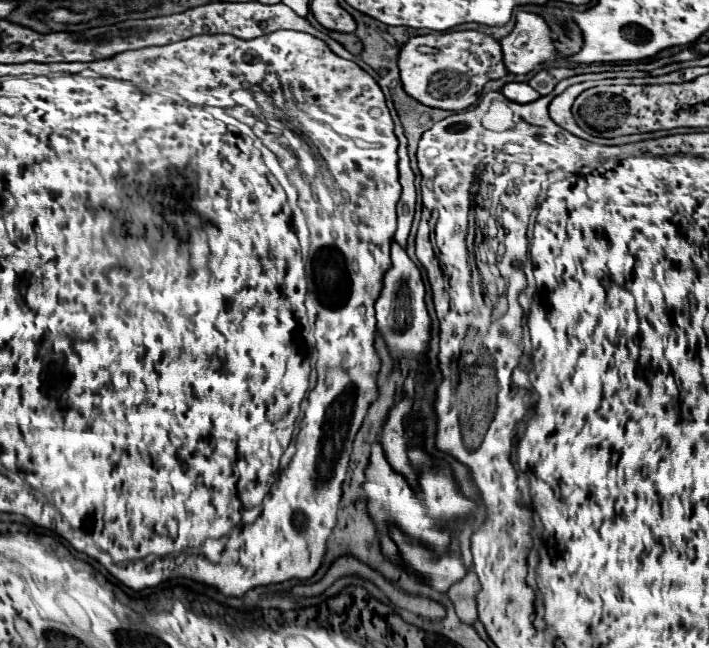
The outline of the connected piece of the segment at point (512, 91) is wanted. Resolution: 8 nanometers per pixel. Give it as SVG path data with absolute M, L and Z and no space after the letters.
M507 83L503 87L503 95L509 101L515 101L515 103L531 103L531 101L535 101L539 97L537 91L533 91L529 87L529 83Z

